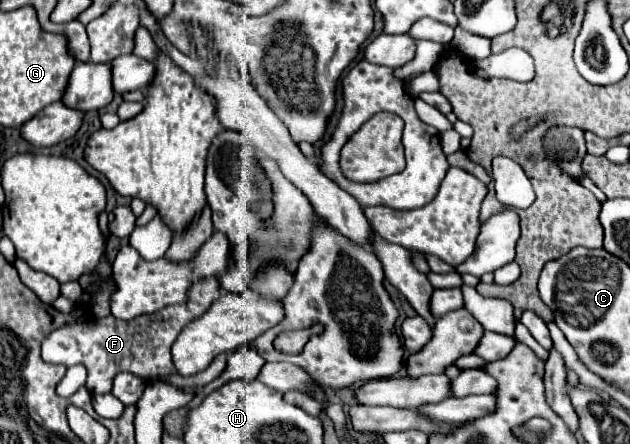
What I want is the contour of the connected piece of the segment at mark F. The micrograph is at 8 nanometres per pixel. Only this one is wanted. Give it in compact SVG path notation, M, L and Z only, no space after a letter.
M202 279L192 285L188 303L164 307L154 315L138 315L130 321L114 319L112 315L96 318L83 324L68 324L50 331L42 341L42 359L54 365L84 365L88 371L86 387L90 393L110 393L112 381L118 373L134 373L146 383L158 381L162 377L174 375L176 367L172 363L170 347L178 333L196 317L206 313L210 305L222 295L220 283L214 279Z

